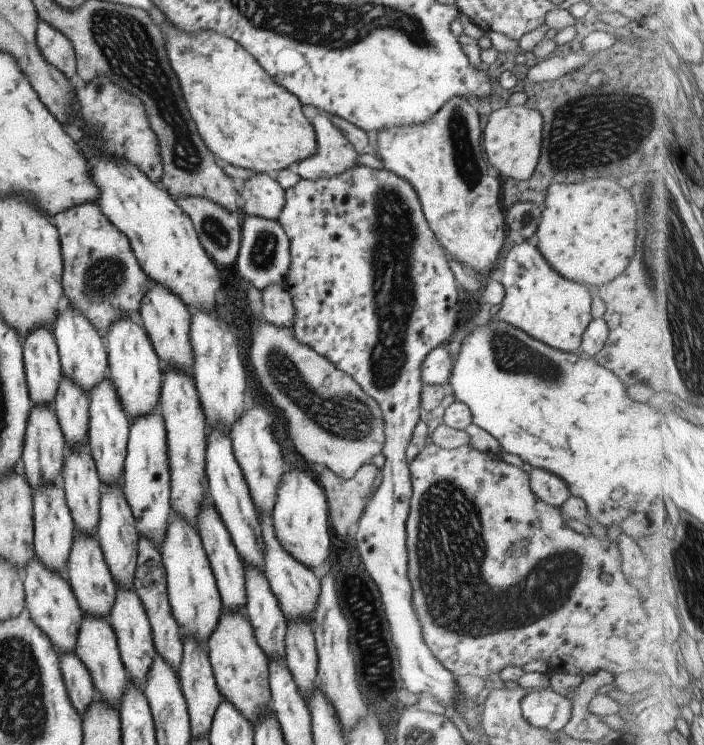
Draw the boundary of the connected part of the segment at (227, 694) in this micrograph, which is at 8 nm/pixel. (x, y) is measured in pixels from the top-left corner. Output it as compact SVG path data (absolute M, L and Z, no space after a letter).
M222 610L222 616L206 644L212 674L221 698L238 708L244 718L254 726L264 712L273 712L270 692L269 664L260 644L256 642L254 628L242 610Z

